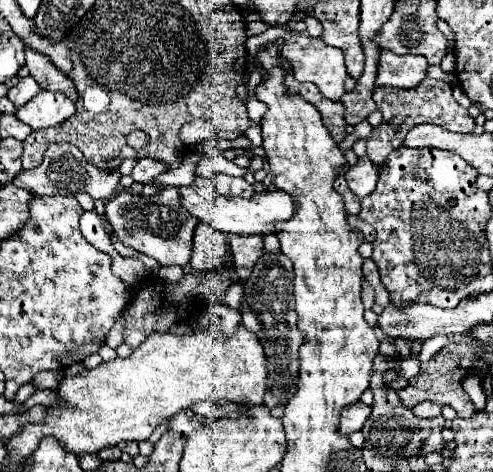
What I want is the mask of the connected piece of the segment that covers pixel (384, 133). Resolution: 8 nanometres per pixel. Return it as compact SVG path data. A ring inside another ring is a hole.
M426 78L419 84L419 88L413 90L375 88L373 100L383 116L383 122L375 126L371 136L367 138L367 154L371 156L375 166L381 166L383 160L403 144L403 136L415 124L435 124L453 132L473 132L475 128L475 120L469 116L467 108L455 102L451 86L443 80Z

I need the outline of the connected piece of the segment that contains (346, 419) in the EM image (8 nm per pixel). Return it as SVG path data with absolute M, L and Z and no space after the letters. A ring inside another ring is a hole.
M355 402L347 408L341 410L341 420L339 420L339 432L343 434L351 434L351 432L357 432L363 428L365 420L369 418L371 414L371 406L365 406L361 402Z

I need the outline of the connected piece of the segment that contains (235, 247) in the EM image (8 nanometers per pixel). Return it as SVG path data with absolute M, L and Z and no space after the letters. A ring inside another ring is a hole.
M229 236L229 246L233 252L233 262L235 262L235 270L241 278L241 282L245 282L251 272L255 262L263 256L263 236Z

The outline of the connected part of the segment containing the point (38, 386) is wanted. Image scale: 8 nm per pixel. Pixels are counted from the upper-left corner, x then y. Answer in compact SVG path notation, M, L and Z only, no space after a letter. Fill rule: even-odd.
M58 370L43 371L37 374L31 383L36 390L56 389L62 377L62 372Z

